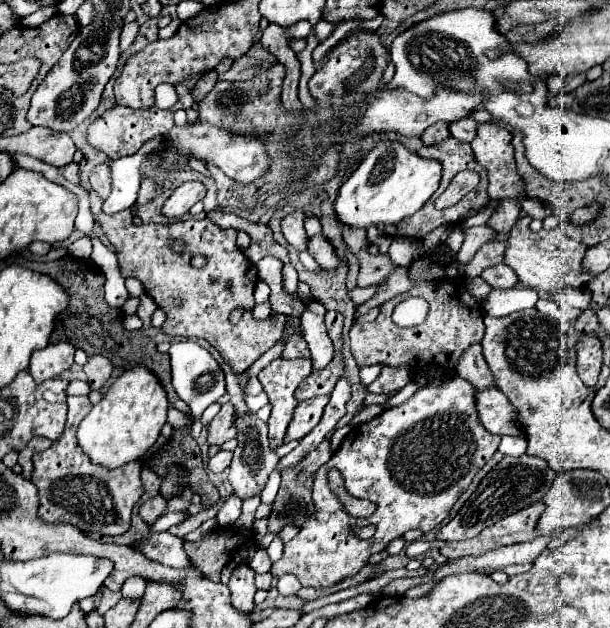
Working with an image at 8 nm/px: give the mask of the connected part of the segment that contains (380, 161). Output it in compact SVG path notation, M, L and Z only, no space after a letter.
M379 142L365 160L359 162L351 178L339 188L335 200L335 216L341 224L367 228L377 224L393 224L415 214L439 188L441 166L429 158L421 158L401 142Z

